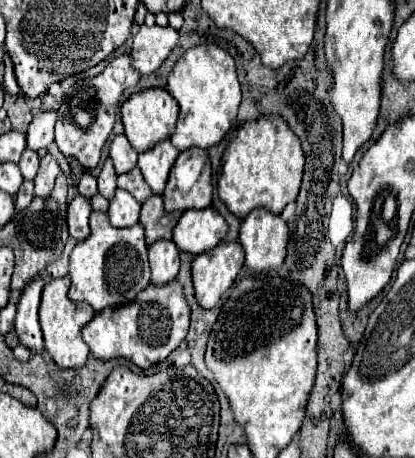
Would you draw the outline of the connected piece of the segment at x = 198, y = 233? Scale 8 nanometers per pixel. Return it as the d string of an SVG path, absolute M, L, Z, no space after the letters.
M190 210L184 212L178 224L174 226L174 244L192 256L208 252L220 244L228 230L226 220L214 210Z

